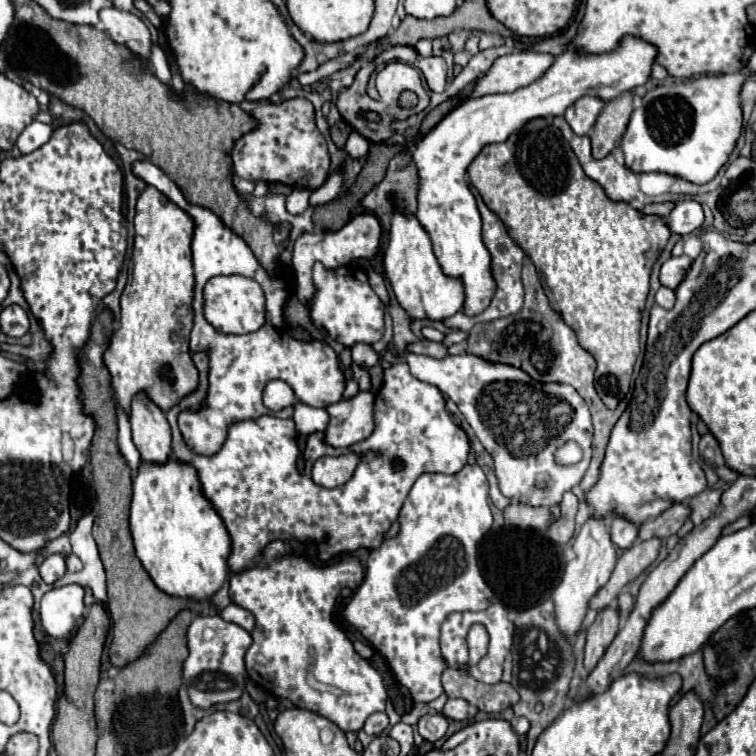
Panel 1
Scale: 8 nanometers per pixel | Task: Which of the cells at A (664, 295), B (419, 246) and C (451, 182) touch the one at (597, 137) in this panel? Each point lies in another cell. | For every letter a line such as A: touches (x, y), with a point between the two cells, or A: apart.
A: apart
B: apart
C: touches (618, 95)

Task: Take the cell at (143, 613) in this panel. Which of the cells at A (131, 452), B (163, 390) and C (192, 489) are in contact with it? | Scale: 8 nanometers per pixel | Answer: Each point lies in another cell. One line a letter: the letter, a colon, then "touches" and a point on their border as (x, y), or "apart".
A: touches (118, 445)
B: touches (109, 387)
C: touches (140, 560)

